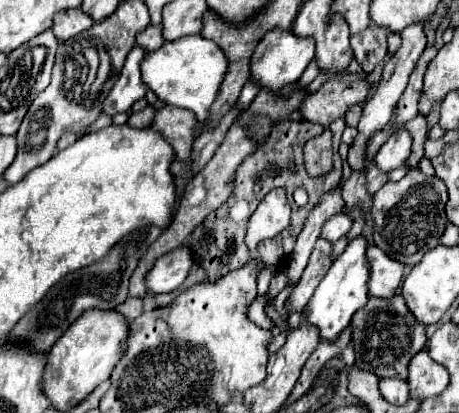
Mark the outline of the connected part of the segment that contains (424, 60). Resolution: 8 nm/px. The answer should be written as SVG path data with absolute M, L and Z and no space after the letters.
M430 47L430 49L424 49L422 57L418 59L418 65L416 65L416 69L414 69L412 75L410 75L408 87L406 87L406 91L402 93L400 101L398 101L396 119L394 119L392 127L400 127L400 125L404 125L406 121L410 121L410 119L414 119L414 117L418 115L418 97L422 95L424 73L426 73L428 63L436 57L436 53L438 53L438 49L436 49L436 47Z

